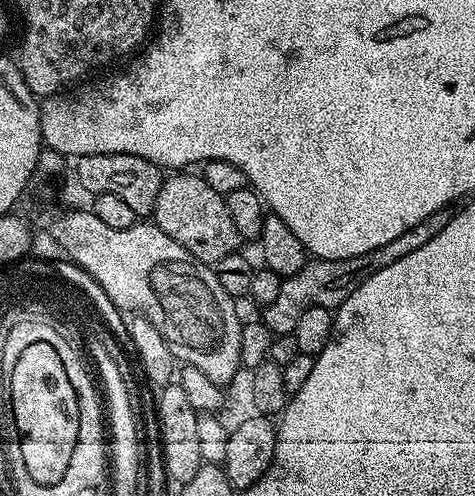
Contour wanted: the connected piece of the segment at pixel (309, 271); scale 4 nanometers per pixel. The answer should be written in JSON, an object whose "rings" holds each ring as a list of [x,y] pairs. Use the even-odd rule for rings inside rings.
{"rings":[[[448,209],[434,213],[430,217],[426,217],[426,221],[418,221],[418,225],[414,225],[414,229],[406,229],[406,233],[402,233],[402,237],[394,237],[394,241],[389,241],[388,244],[382,245],[370,253],[362,253],[349,259],[309,258],[308,264],[302,269],[298,269],[298,273],[284,279],[282,289],[278,289],[277,299],[270,301],[263,308],[262,321],[271,329],[273,336],[290,335],[294,325],[298,325],[298,317],[302,317],[302,313],[306,309],[311,307],[339,309],[352,296],[354,289],[358,289],[358,285],[362,285],[362,281],[374,277],[374,273],[378,273],[378,269],[386,269],[386,265],[394,265],[394,261],[402,261],[402,257],[406,257],[406,253],[414,253],[414,249],[422,249],[422,245],[426,245],[426,241],[438,237],[438,233],[442,233],[442,229],[446,229],[452,216],[453,212]]]}

